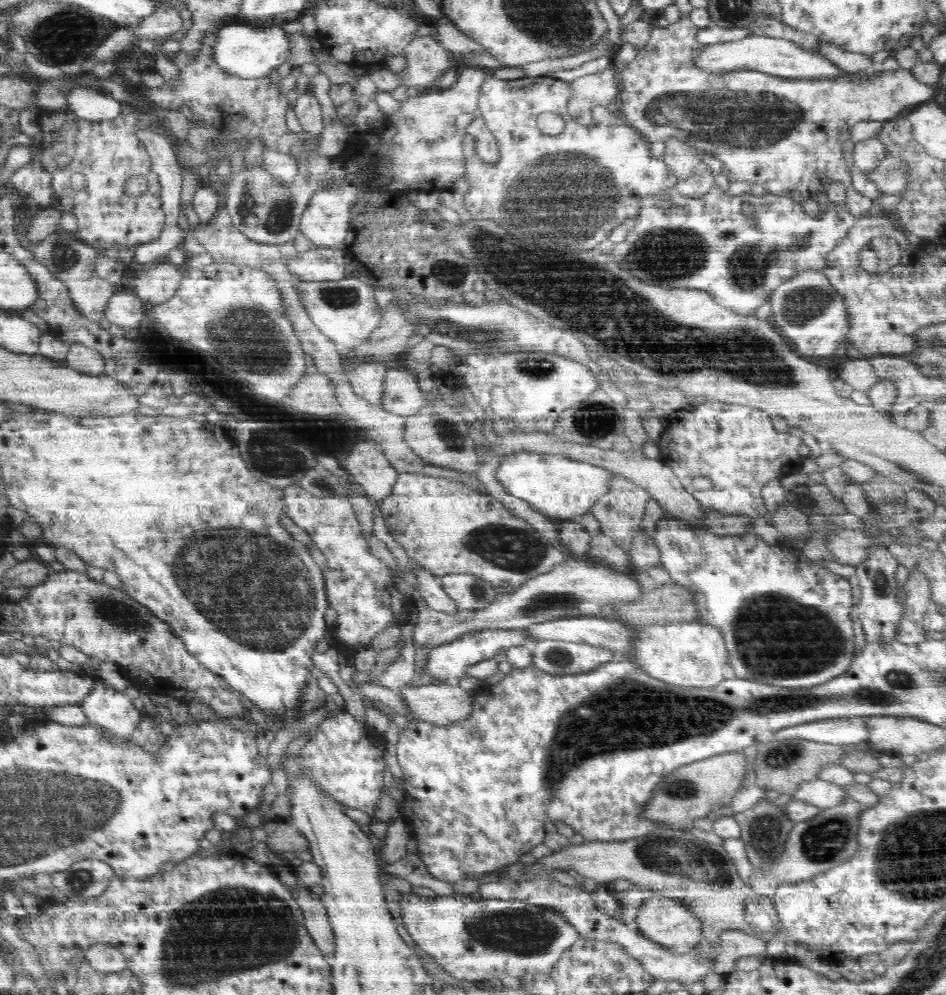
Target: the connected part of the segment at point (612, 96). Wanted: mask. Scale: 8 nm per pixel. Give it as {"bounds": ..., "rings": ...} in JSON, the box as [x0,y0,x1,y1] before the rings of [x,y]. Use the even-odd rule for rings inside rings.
{"bounds":[567,66,620,126],"rings":[[[608,66],[603,72],[582,76],[570,83],[570,96],[567,112],[576,123],[590,126],[597,122],[596,109],[602,106],[614,106],[618,101],[620,77],[614,66]]]}

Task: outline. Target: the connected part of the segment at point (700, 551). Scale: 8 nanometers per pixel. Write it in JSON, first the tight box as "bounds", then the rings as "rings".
{"bounds":[653,516,856,688],"rings":[[[671,516],[670,520],[660,519],[656,526],[653,538],[660,550],[661,566],[663,566],[671,576],[671,582],[688,588],[695,594],[695,603],[698,607],[698,621],[710,624],[716,629],[720,629],[725,638],[726,649],[730,652],[731,671],[730,675],[741,679],[754,680],[760,683],[784,688],[808,688],[824,684],[828,680],[843,676],[848,668],[851,668],[856,656],[856,646],[854,643],[854,631],[852,629],[851,611],[855,612],[852,604],[852,586],[849,580],[836,575],[826,568],[819,568],[816,564],[811,564],[804,556],[801,548],[794,550],[784,548],[781,545],[770,546],[760,536],[756,534],[744,533],[743,535],[714,536],[705,532],[694,530],[688,523]]]}

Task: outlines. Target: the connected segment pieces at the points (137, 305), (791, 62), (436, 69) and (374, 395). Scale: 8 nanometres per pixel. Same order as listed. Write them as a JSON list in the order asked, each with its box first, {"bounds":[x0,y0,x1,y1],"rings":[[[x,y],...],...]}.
[{"bounds":[104,290,148,329],"rings":[[[115,290],[104,310],[106,320],[124,329],[138,328],[147,312],[148,305],[132,290]]]},{"bounds":[694,35,857,80],"rings":[[[750,35],[748,38],[734,40],[734,42],[704,45],[704,50],[694,60],[694,65],[708,74],[752,70],[764,72],[771,76],[780,76],[784,79],[808,78],[809,80],[820,80],[820,78],[828,79],[857,75],[840,71],[830,60],[806,51],[788,40],[771,38],[765,35]]]},{"bounds":[401,37,455,89],"rings":[[[435,37],[414,38],[403,50],[408,67],[402,72],[401,86],[416,89],[433,87],[433,83],[449,70],[455,68],[452,54],[446,51]]]},{"bounds":[345,358,386,407],"rings":[[[348,358],[348,364],[345,369],[345,373],[348,382],[352,385],[356,395],[360,395],[360,398],[368,401],[376,407],[381,406],[381,398],[384,388],[384,377],[386,374],[386,365],[384,363],[378,363],[378,361],[366,361],[365,363],[350,363]]]}]

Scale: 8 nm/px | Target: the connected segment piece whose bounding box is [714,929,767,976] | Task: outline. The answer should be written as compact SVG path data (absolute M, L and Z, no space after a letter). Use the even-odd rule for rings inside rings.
M728 929L720 933L719 939L721 942L721 953L716 958L714 971L722 976L731 973L734 966L736 966L736 961L742 956L766 956L767 941L757 936L746 934L744 931Z

